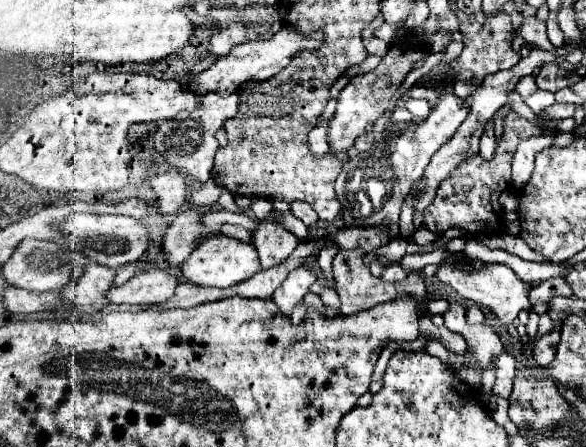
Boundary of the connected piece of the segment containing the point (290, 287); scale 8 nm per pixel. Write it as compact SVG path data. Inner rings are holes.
M300 266L293 269L281 287L273 293L273 301L279 305L279 309L285 311L285 315L291 315L293 309L303 301L309 287L315 283L320 283L319 276Z

